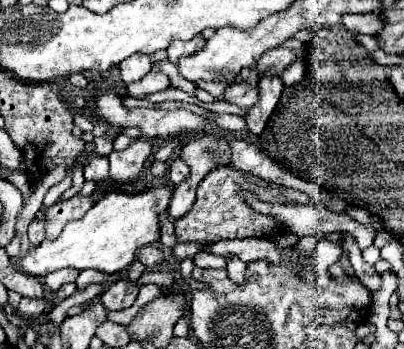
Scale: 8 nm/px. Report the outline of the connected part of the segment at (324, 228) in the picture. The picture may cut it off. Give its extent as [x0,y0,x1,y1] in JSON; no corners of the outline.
[241,192,375,250]

